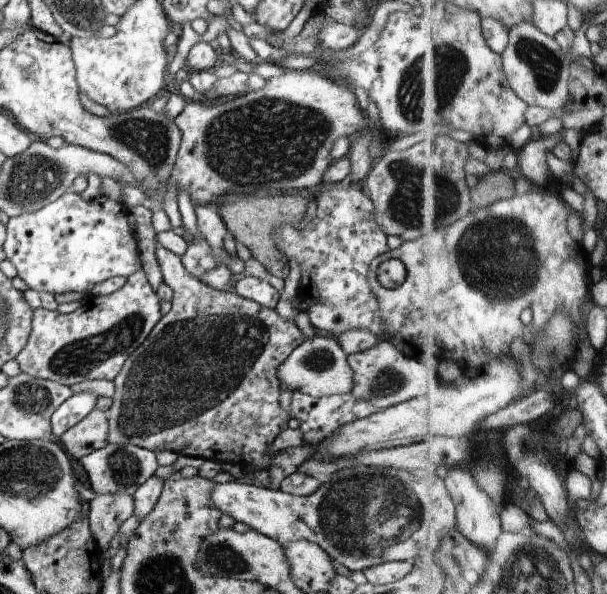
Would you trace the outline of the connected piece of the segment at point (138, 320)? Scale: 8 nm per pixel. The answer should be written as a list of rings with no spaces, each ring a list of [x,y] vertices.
[[[138,270],[134,272],[131,276],[127,277],[128,281],[120,290],[116,290],[113,294],[108,296],[100,296],[99,298],[94,297],[93,295],[86,295],[83,300],[83,305],[80,308],[76,308],[74,312],[71,314],[59,314],[57,311],[50,312],[50,310],[44,310],[44,308],[40,307],[33,312],[32,318],[32,331],[30,332],[30,337],[28,338],[28,342],[26,342],[26,346],[20,350],[20,354],[16,356],[16,362],[20,366],[20,370],[22,373],[28,374],[32,377],[37,377],[40,379],[47,379],[57,384],[67,385],[68,387],[73,384],[84,382],[85,380],[94,380],[94,379],[105,379],[109,381],[114,381],[116,376],[120,374],[120,370],[124,367],[124,362],[126,362],[126,358],[130,357],[130,354],[134,353],[134,350],[138,349],[138,346],[142,345],[142,342],[146,341],[146,338],[150,335],[150,332],[154,329],[154,326],[158,324],[158,322],[162,318],[162,311],[160,309],[160,299],[158,298],[156,292],[150,287],[148,284],[148,280],[146,280],[146,274],[144,274],[144,270]]]

